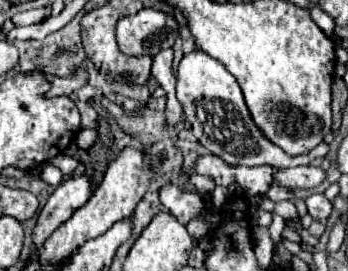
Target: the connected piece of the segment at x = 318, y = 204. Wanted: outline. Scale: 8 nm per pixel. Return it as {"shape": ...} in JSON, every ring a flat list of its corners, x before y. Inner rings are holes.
{"shape":[[312,194,306,198,306,206,308,206,308,214,314,220,326,220,332,212,332,204,326,200,324,194]]}

